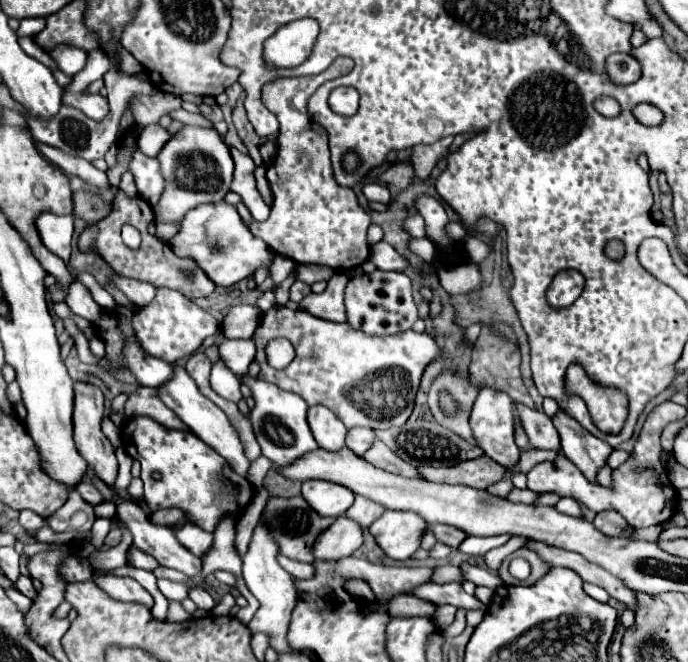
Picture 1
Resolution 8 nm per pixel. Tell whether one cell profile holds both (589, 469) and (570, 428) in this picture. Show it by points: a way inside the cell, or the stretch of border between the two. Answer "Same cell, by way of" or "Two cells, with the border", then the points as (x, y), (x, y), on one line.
Same cell, by way of (579, 449)

